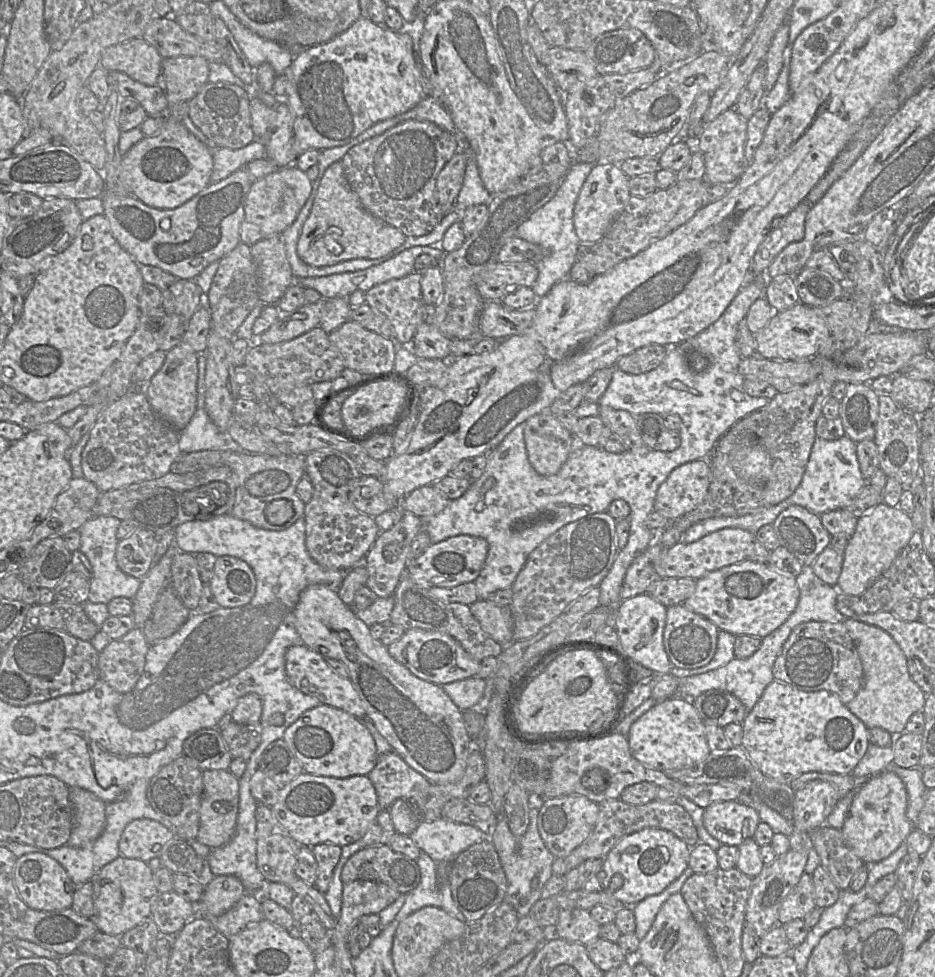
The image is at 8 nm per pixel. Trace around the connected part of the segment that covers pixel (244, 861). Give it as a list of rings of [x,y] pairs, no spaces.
[[[256,748],[247,760],[247,766],[243,775],[239,778],[239,806],[236,831],[231,840],[225,845],[212,849],[207,859],[212,873],[219,875],[234,875],[244,885],[246,892],[261,893],[265,896],[265,885],[268,883],[257,866],[257,837],[256,837],[256,808],[258,802],[254,798],[250,788],[250,781],[254,773],[259,769],[259,761],[264,748]]]

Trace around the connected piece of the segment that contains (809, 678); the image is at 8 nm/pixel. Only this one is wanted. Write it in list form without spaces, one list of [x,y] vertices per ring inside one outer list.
[[[809,621],[796,626],[775,660],[772,672],[775,680],[804,691],[835,692],[846,705],[854,699],[863,683],[862,662],[844,621]]]

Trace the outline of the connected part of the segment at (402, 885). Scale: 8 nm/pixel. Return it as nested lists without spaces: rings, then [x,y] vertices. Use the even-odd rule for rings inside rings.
[[[388,844],[365,847],[354,853],[345,863],[341,879],[344,884],[355,880],[382,882],[400,893],[409,893],[416,888],[421,880],[416,860],[394,851]]]

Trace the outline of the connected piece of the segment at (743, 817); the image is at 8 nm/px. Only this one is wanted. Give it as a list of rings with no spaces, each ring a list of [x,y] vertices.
[[[718,801],[704,808],[703,824],[707,832],[722,844],[739,846],[753,838],[760,823],[758,812],[739,801]]]

